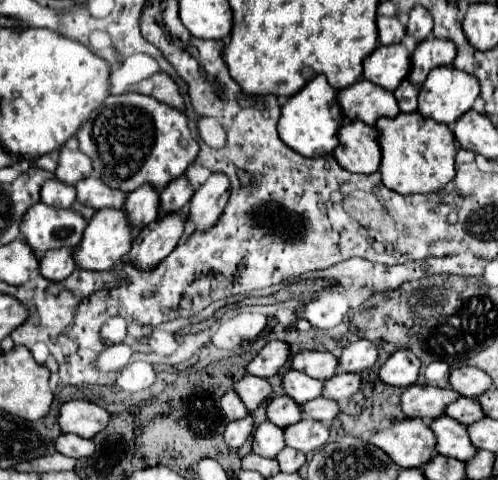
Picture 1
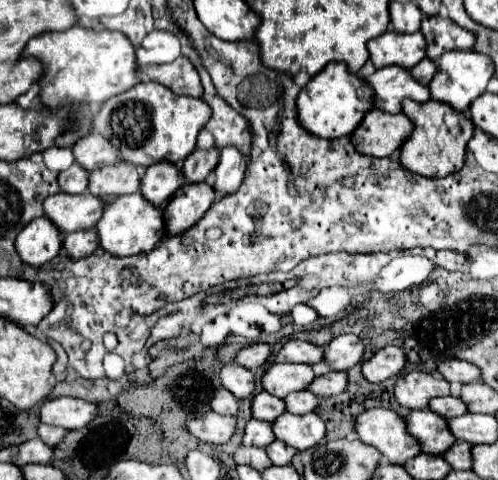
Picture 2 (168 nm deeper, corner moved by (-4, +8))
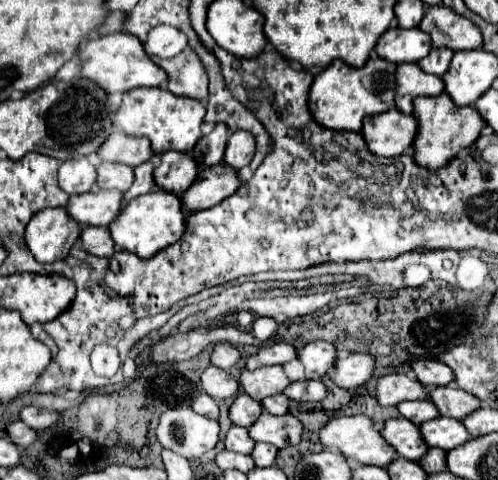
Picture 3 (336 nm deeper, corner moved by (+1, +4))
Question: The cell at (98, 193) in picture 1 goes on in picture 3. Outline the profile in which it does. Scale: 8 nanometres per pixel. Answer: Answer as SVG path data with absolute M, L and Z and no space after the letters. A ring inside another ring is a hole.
M102 162L98 166L98 188L116 188L126 192L134 182L134 168L128 164Z

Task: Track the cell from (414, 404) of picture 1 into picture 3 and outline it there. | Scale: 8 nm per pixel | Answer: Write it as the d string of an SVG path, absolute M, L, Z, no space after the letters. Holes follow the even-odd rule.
M388 374L376 382L376 400L380 406L396 406L404 400L422 400L426 396L424 386L406 374Z

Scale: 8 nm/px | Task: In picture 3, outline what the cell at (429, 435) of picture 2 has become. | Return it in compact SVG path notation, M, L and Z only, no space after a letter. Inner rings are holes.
M406 418L386 420L382 428L382 438L406 460L420 460L428 452L428 444L422 440L418 426Z

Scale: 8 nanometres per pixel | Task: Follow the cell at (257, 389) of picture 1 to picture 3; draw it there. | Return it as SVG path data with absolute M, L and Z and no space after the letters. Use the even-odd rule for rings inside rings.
M208 366L202 376L200 376L202 388L208 396L214 400L224 400L224 398L234 398L238 394L238 382L224 370L216 366Z

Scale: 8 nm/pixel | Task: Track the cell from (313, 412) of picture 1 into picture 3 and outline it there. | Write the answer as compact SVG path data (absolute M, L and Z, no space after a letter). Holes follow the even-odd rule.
M276 394L276 396L268 396L264 400L260 400L262 408L268 412L268 414L286 414L288 412L288 398L282 396L282 394Z

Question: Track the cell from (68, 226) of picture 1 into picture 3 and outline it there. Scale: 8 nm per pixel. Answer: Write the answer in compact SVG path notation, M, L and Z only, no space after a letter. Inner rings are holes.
M90 190L70 196L66 210L80 226L108 226L120 214L122 198L124 194L116 190Z

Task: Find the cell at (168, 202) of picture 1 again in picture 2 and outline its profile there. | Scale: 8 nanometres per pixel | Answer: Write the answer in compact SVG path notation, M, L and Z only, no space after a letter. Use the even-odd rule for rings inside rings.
M217 148L195 150L193 154L189 154L181 166L181 174L183 174L185 182L189 182L189 184L205 182L209 178L209 174L213 172L213 168L217 166L217 160L219 160Z

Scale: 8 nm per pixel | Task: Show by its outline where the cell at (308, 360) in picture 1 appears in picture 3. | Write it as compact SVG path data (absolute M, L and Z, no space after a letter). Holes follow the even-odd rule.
M272 342L264 348L260 348L256 354L246 358L246 368L256 370L260 366L274 366L274 364L284 364L296 358L296 348L286 344L286 342Z

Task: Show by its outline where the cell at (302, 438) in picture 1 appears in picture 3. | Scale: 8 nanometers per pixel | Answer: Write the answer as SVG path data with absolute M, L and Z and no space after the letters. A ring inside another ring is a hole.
M264 412L250 428L248 434L254 442L268 442L276 448L294 446L300 442L302 436L302 422L296 420L292 414L272 416Z

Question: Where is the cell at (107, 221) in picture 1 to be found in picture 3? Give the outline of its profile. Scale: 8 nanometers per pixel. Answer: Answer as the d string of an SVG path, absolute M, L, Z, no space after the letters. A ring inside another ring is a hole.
M160 188L130 200L120 212L120 216L110 224L110 234L118 248L134 252L140 258L152 258L162 248L180 240L184 228L186 228L186 214L182 210L180 194Z

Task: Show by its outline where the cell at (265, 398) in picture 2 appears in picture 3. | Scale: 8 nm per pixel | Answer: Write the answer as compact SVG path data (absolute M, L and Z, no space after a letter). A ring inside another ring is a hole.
M240 392L234 398L232 406L228 408L228 416L230 416L232 424L234 426L244 426L244 428L252 426L260 414L262 414L262 404L248 398L244 392Z

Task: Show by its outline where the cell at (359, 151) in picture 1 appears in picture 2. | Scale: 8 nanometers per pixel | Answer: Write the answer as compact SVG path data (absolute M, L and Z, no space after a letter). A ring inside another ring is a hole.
M369 110L357 130L351 134L353 146L363 156L387 158L403 144L411 134L413 124L405 114L385 114L381 110Z

